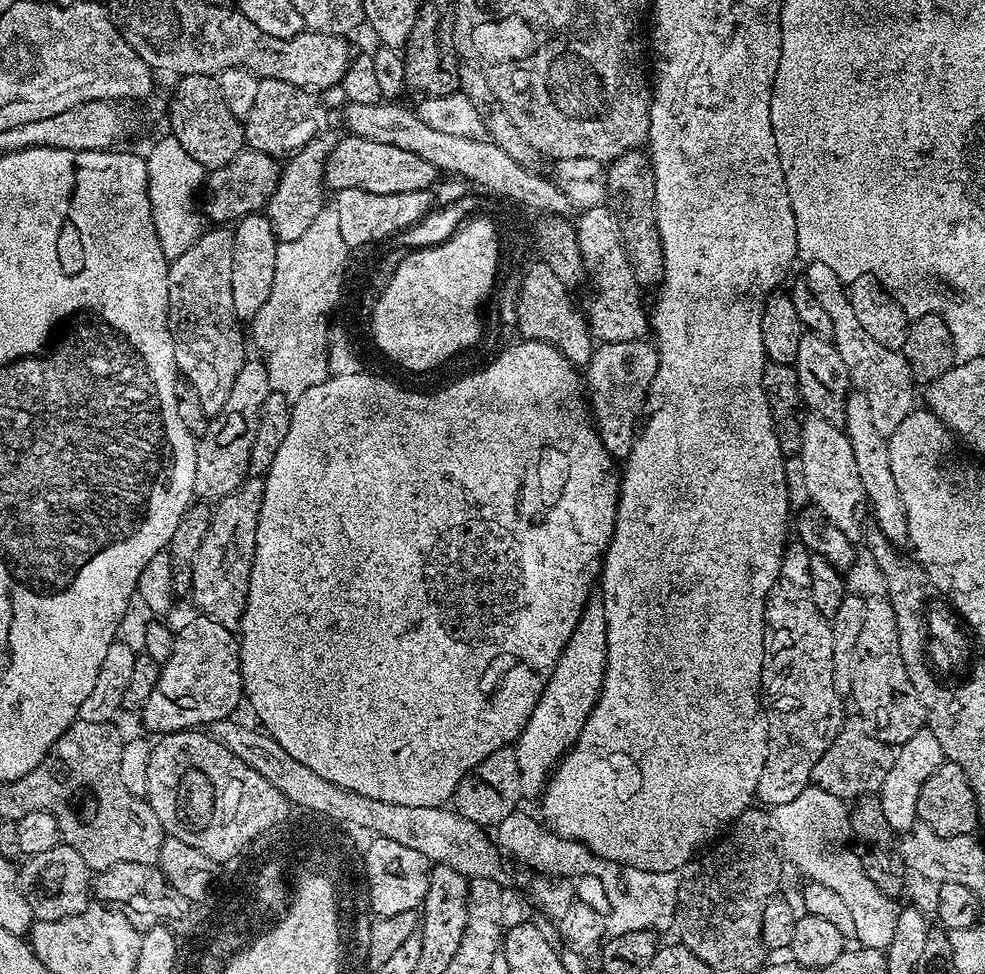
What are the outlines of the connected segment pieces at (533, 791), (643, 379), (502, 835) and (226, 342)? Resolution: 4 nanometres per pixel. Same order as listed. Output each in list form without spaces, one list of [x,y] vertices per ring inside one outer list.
[[[593,594],[588,597],[586,606],[578,618],[578,624],[574,626],[574,634],[566,642],[554,670],[550,674],[550,682],[542,690],[526,726],[522,726],[522,734],[518,734],[514,745],[514,762],[518,762],[518,786],[521,797],[539,797],[544,791],[544,785],[548,783],[548,777],[552,775],[561,758],[574,746],[578,734],[582,734],[582,726],[586,726],[586,718],[590,718],[590,710],[594,710],[596,699],[602,688],[602,678],[606,668],[606,610],[604,609],[604,597]]]
[[[647,339],[610,342],[593,347],[592,357],[582,376],[586,385],[586,399],[598,438],[602,438],[602,446],[617,462],[628,458],[632,441],[636,439],[638,421],[648,403],[648,391],[657,370],[656,346]]]
[[[522,808],[512,811],[509,817],[496,825],[494,829],[494,840],[497,847],[503,853],[514,854],[522,863],[540,871],[544,876],[571,880],[582,875],[596,878],[604,892],[606,902],[610,908],[608,914],[607,931],[614,936],[621,936],[624,933],[634,933],[635,931],[660,931],[673,927],[677,906],[678,886],[676,883],[676,871],[674,872],[652,872],[638,870],[637,867],[626,866],[624,863],[610,862],[600,855],[594,855],[588,847],[582,843],[574,842],[573,839],[562,839],[554,835],[548,828],[541,824],[535,816],[530,816]]]
[[[232,228],[209,229],[201,231],[194,246],[168,265],[168,329],[174,342],[177,373],[198,394],[204,415],[211,418],[226,406],[230,386],[234,386],[234,378],[242,370],[246,336],[240,333],[241,325],[234,314],[234,290],[230,290],[230,277],[234,274]]]

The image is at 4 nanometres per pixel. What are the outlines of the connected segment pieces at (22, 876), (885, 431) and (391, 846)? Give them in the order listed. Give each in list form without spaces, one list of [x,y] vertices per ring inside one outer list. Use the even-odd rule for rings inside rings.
[[[61,842],[54,846],[54,850],[34,854],[23,862],[25,864],[20,864],[18,868],[20,888],[36,920],[65,920],[88,908],[94,880],[87,862],[82,858],[82,854],[78,854],[78,850],[74,850],[74,846]]]
[[[811,262],[805,268],[808,269],[802,272],[802,278],[806,282],[810,294],[818,302],[818,306],[822,306],[822,310],[826,310],[831,324],[834,325],[831,341],[835,344],[838,354],[842,354],[842,362],[846,362],[849,381],[864,395],[870,406],[874,430],[878,430],[878,434],[883,436],[892,436],[894,430],[898,430],[898,425],[902,423],[902,418],[906,418],[914,410],[915,404],[912,403],[915,402],[916,391],[918,391],[903,351],[882,346],[882,342],[874,342],[874,338],[870,338],[870,334],[866,334],[862,322],[858,322],[857,316],[854,315],[854,306],[850,306],[848,301],[845,281],[838,274],[834,274],[834,270],[830,270],[830,266],[825,266],[823,262]]]
[[[376,838],[362,852],[363,878],[367,885],[368,907],[377,917],[416,912],[423,905],[428,889],[430,862],[418,850],[390,842],[390,838]]]

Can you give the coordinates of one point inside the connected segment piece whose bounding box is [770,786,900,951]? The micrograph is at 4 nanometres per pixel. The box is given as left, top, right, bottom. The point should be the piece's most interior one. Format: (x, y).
(812, 832)

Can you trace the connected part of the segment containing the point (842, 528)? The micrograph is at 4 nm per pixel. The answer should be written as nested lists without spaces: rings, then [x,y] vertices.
[[[809,415],[800,426],[798,459],[802,462],[802,478],[806,478],[806,490],[811,507],[826,517],[848,540],[859,541],[866,528],[864,516],[866,520],[870,509],[866,489],[862,487],[862,477],[858,474],[854,449],[850,446],[850,438],[844,432],[843,427],[826,422],[826,418],[821,416]]]

